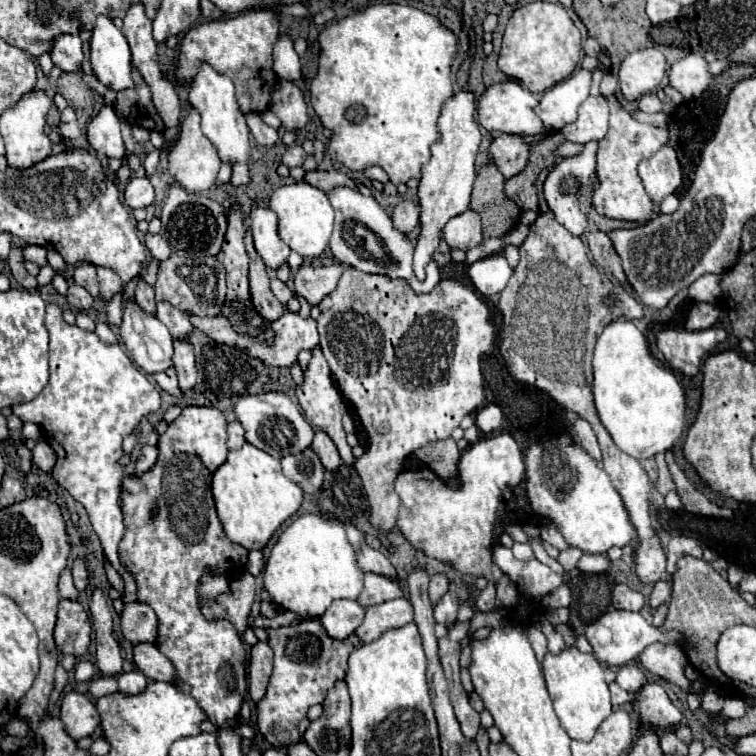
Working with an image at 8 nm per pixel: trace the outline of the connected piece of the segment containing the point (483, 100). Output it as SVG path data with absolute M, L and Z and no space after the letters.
M516 80L498 82L498 84L492 84L490 88L486 88L486 92L480 96L480 100L478 100L478 122L488 132L538 134L544 130L544 126L542 126L542 120L534 112L536 104L538 104L536 96L530 90L526 90L526 86L522 86L520 82L516 82Z

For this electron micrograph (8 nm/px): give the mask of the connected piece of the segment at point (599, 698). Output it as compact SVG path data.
M570 646L558 654L548 652L542 660L542 674L562 728L572 740L590 742L590 738L594 738L598 732L598 726L612 714L610 692L608 684L604 682L604 668L592 654L582 654L576 646Z

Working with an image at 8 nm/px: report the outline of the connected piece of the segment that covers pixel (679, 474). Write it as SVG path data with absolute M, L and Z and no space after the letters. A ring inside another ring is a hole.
M666 452L666 462L668 462L670 474L674 478L676 492L680 494L682 504L684 504L684 508L688 512L692 512L692 514L704 514L704 516L714 516L714 518L730 518L732 516L730 508L724 508L724 506L718 506L718 504L710 502L702 492L698 492L690 484L690 480L684 476L684 472L680 470L680 466L676 464L672 452Z

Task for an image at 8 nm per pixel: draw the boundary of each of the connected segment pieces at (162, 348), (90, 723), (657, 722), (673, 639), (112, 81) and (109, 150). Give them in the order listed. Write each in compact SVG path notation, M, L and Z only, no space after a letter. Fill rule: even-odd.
M124 300L124 314L122 314L122 326L120 326L120 336L124 340L126 350L130 352L132 360L148 374L158 374L164 372L172 366L172 354L174 354L174 342L168 332L168 328L154 316L146 314L138 302L134 300Z
M68 692L64 696L62 708L60 708L60 718L66 724L66 732L74 740L94 734L96 726L100 724L100 714L98 714L94 702L80 692Z
M646 684L640 690L640 698L636 702L636 710L640 714L642 724L648 724L650 728L668 728L676 726L682 720L682 714L678 708L670 702L664 688L660 684Z
M610 610L606 612L602 618L598 618L596 622L592 622L584 636L588 638L588 642L594 648L594 656L602 662L606 662L608 666L624 666L632 660L638 658L638 654L642 654L642 650L654 642L668 642L670 644L680 644L682 638L678 632L670 632L670 636L662 634L658 628L654 628L652 624L648 624L638 612L628 612L628 610Z
M98 16L90 40L92 70L102 84L114 92L134 88L132 80L132 52L124 34L112 24L110 18Z
M104 106L98 116L94 116L88 124L88 142L90 146L108 158L124 158L126 146L120 136L120 124L114 108Z

